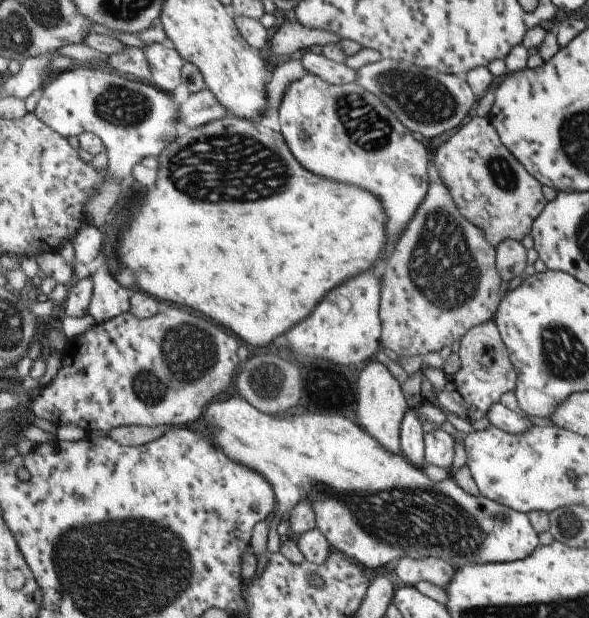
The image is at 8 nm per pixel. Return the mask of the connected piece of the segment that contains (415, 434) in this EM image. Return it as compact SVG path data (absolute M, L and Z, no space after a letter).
M409 409L401 425L401 451L417 466L426 467L425 461L425 434L422 421L414 409Z

